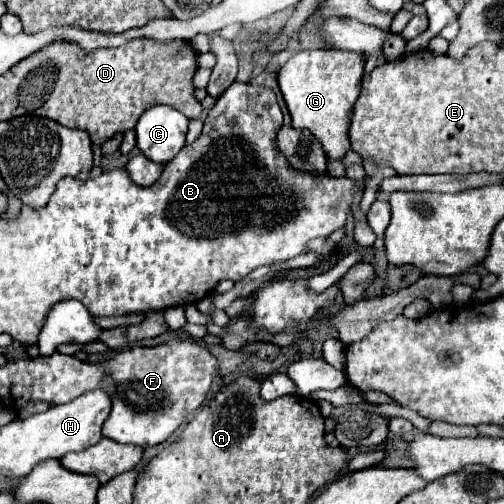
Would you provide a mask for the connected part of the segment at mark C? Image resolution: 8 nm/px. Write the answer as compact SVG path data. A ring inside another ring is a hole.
M154 106L140 116L134 130L142 154L152 162L166 164L186 142L188 118L170 106Z

